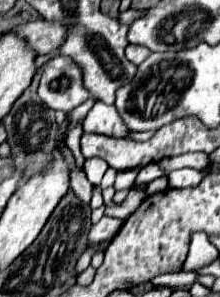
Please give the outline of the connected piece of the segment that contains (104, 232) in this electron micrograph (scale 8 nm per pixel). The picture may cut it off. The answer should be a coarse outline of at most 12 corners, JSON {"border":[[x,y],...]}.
{"border":[[103,216],[91,226],[89,242],[101,242],[115,236],[121,220]]}

